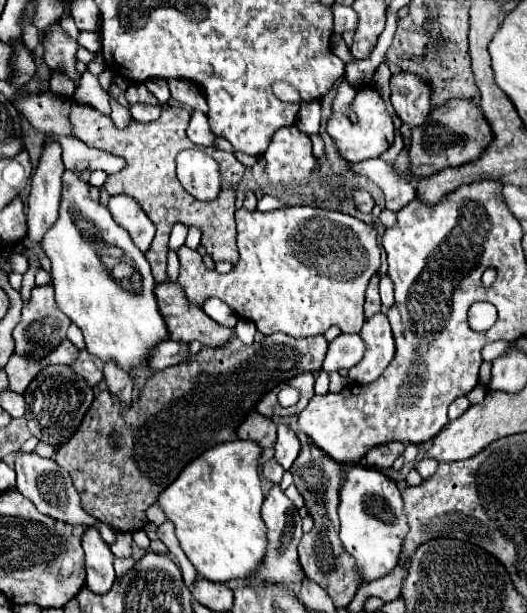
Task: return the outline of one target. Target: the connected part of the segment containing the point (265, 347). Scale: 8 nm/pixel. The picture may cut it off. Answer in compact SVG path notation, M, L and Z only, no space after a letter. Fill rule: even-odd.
M282 333L266 335L262 343L252 345L246 345L232 335L232 339L222 347L202 347L186 363L156 373L130 407L118 403L118 399L108 391L96 395L86 417L82 419L82 425L76 429L74 437L66 439L58 447L54 459L70 473L82 499L82 507L86 507L92 517L108 523L116 531L134 533L148 523L146 509L156 503L158 495L192 459L218 443L234 441L238 425L256 409L256 403L264 397L264 393L302 371L318 371L326 357L326 349L328 341L324 335L294 339Z

